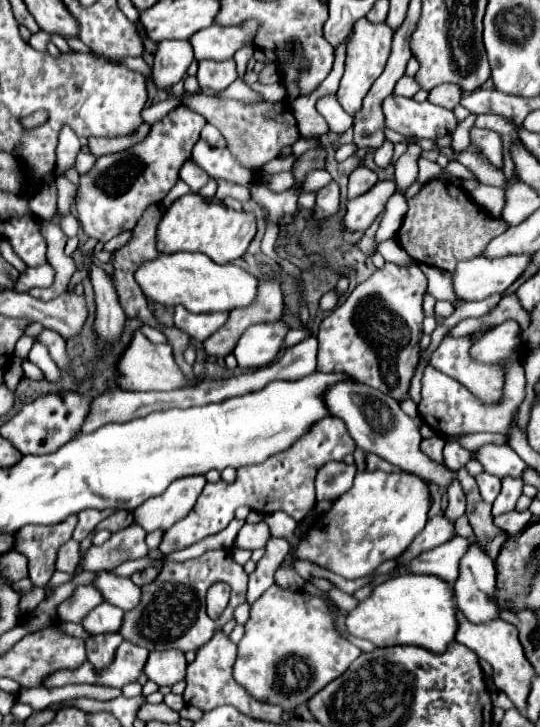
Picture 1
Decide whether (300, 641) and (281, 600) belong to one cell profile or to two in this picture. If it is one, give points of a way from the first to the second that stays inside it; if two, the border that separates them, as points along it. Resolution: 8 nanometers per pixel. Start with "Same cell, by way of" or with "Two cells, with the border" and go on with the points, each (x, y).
Same cell, by way of (290, 618)

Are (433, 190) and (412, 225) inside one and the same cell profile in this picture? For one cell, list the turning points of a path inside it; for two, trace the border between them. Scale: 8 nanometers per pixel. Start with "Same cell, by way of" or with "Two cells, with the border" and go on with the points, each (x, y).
Same cell, by way of (418, 205)

